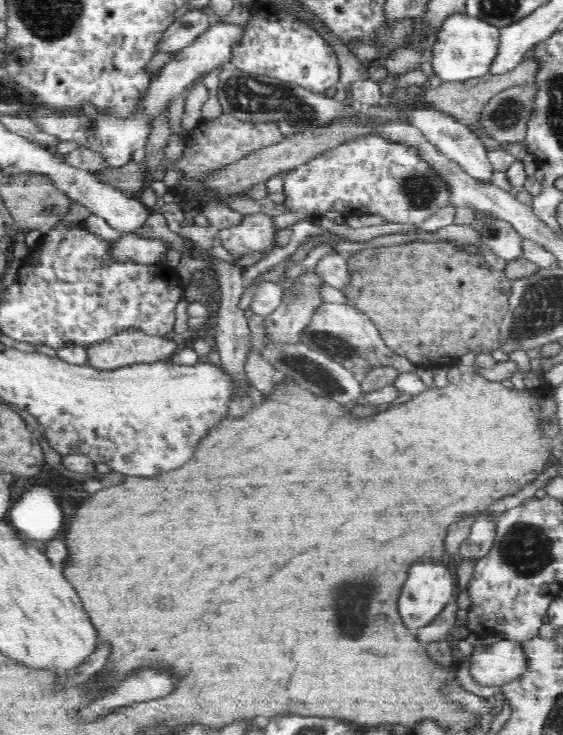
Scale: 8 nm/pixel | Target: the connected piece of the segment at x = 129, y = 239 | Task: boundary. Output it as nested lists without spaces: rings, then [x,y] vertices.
[[[122,235],[120,240],[114,241],[110,257],[112,261],[126,263],[134,262],[142,265],[161,266],[160,255],[169,250],[170,244],[162,240],[140,238],[137,235]]]

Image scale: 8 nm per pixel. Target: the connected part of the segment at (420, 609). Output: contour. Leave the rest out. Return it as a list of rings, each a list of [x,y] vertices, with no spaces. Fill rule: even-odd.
[[[446,560],[444,562],[418,562],[410,566],[403,587],[399,592],[397,608],[402,622],[411,631],[421,626],[430,624],[442,609],[457,595],[456,580],[448,570]]]

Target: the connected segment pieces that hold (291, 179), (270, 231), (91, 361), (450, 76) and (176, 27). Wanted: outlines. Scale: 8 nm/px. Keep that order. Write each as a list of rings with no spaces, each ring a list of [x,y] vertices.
[[[370,134],[325,150],[322,154],[306,161],[284,174],[283,192],[286,196],[283,206],[289,212],[324,215],[326,212],[340,212],[343,217],[376,214],[388,223],[420,226],[424,220],[438,214],[442,208],[452,205],[452,193],[448,181],[442,179],[434,167],[418,155],[418,147],[406,145],[381,136]]]
[[[245,214],[241,224],[220,229],[218,240],[236,259],[271,250],[278,230],[269,214]]]
[[[128,328],[87,347],[87,366],[108,371],[132,364],[167,361],[180,347],[171,335],[150,336]]]
[[[464,13],[450,14],[438,31],[437,39],[431,46],[431,61],[435,76],[440,83],[462,82],[478,79],[489,73],[490,65],[496,58],[500,30]]]
[[[190,9],[164,32],[157,52],[178,52],[210,28],[213,19],[200,9]]]

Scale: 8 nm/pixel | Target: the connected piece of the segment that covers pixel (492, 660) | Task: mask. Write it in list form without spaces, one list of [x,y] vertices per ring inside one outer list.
[[[472,632],[466,639],[474,647],[468,670],[478,684],[499,687],[524,674],[527,658],[518,641],[503,638],[490,645],[482,645],[482,639],[475,639]]]

